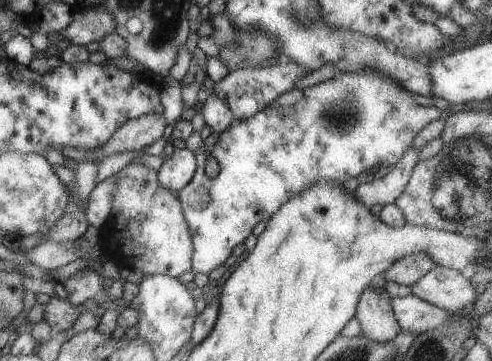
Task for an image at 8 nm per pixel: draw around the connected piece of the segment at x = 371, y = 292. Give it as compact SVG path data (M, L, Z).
M371 284L361 291L354 318L359 322L360 336L373 342L389 342L400 331L386 291L384 288L373 288Z

